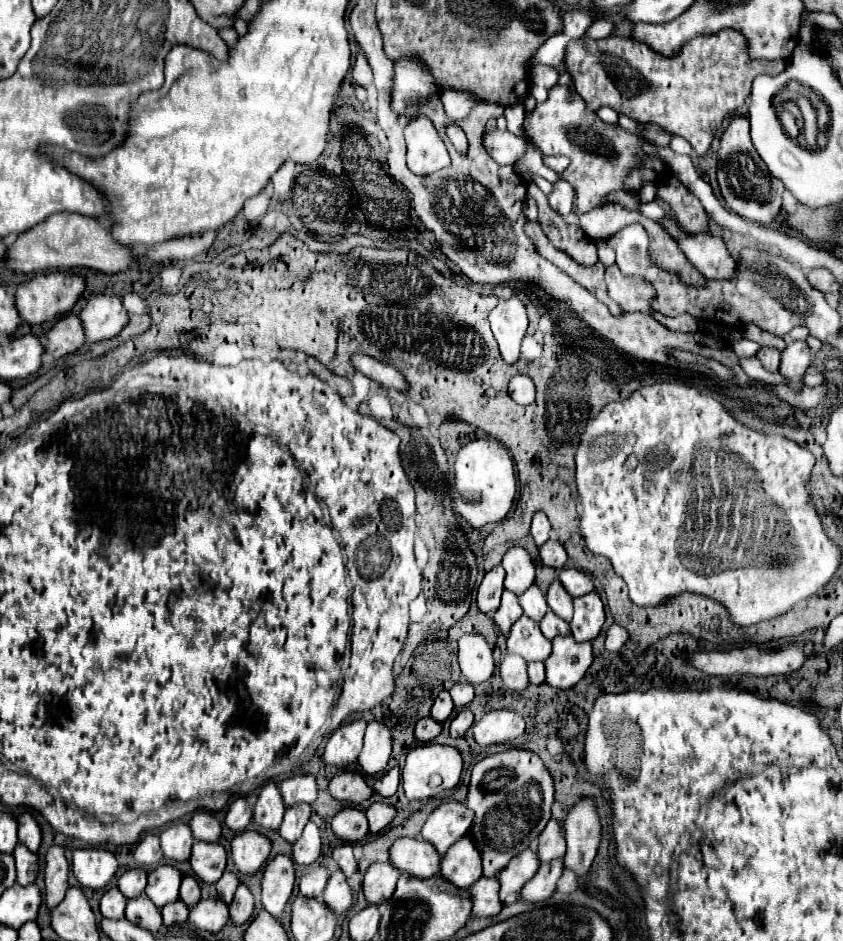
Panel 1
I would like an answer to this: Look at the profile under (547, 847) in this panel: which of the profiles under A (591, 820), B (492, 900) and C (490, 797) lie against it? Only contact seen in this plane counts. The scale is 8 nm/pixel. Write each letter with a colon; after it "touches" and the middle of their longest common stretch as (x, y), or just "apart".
A: touches (564, 839)
B: apart
C: touches (542, 831)

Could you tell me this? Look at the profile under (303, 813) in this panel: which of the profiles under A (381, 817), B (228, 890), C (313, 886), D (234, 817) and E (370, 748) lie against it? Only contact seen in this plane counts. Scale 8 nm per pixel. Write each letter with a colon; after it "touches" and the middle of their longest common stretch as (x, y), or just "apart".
A: apart
B: apart
C: apart
D: apart
E: apart

